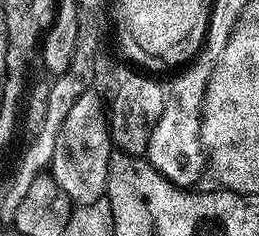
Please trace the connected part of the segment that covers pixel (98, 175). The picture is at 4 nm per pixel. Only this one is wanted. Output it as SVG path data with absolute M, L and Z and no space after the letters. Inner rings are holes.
M96 90L83 93L67 113L59 129L57 144L51 164L53 180L63 189L70 204L94 202L106 194L111 158L111 132L107 118L107 103L96 95ZM110 147L110 151L109 151Z

